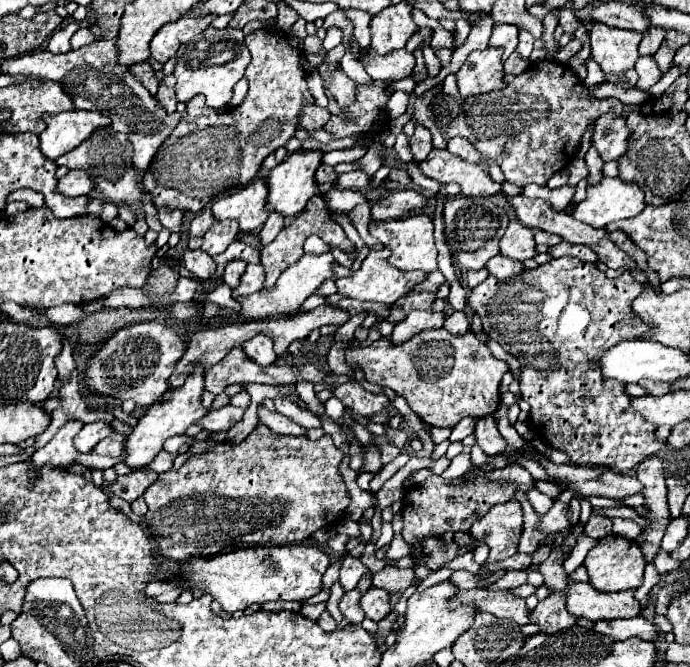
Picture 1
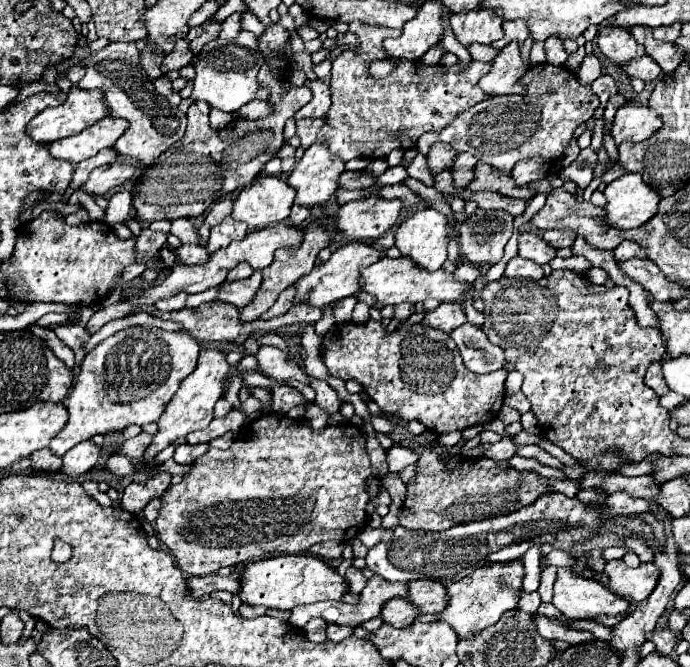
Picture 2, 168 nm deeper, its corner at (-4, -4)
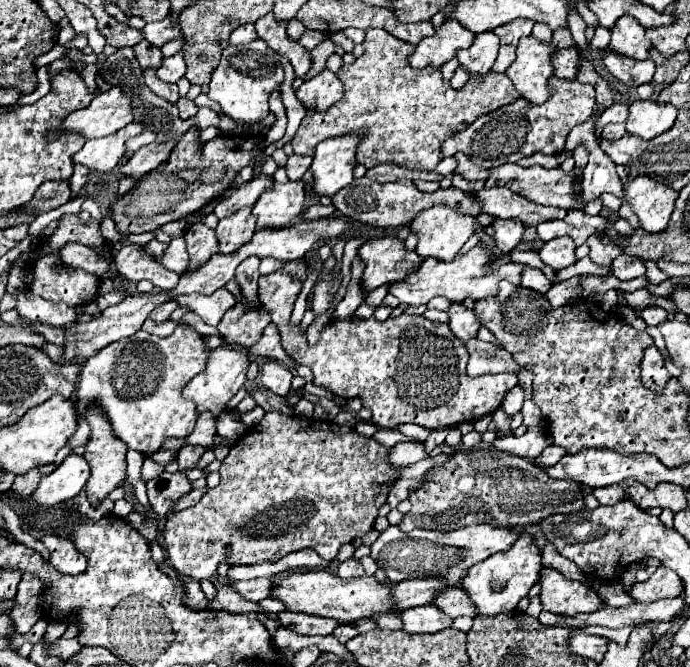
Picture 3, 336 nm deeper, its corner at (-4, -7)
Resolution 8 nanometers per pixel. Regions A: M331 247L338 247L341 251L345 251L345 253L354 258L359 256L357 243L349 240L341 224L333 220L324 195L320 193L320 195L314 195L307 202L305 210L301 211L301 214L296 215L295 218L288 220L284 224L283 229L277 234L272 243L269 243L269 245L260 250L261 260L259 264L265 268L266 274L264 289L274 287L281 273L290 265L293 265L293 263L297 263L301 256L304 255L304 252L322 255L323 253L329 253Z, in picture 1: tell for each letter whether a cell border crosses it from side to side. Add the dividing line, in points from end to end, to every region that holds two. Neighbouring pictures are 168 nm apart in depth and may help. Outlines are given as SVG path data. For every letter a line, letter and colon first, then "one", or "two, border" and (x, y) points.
A: two, border (331, 246), (317, 234), (311, 234), (302, 244), (304, 251)

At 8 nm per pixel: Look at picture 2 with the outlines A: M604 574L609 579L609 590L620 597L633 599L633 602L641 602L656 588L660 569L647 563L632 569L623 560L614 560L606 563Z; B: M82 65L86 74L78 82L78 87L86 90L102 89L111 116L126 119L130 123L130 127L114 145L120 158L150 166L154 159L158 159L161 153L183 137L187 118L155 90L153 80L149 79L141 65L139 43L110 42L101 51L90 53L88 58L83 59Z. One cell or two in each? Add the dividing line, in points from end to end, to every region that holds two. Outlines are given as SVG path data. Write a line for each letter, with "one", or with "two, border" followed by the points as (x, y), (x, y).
A: one
B: one

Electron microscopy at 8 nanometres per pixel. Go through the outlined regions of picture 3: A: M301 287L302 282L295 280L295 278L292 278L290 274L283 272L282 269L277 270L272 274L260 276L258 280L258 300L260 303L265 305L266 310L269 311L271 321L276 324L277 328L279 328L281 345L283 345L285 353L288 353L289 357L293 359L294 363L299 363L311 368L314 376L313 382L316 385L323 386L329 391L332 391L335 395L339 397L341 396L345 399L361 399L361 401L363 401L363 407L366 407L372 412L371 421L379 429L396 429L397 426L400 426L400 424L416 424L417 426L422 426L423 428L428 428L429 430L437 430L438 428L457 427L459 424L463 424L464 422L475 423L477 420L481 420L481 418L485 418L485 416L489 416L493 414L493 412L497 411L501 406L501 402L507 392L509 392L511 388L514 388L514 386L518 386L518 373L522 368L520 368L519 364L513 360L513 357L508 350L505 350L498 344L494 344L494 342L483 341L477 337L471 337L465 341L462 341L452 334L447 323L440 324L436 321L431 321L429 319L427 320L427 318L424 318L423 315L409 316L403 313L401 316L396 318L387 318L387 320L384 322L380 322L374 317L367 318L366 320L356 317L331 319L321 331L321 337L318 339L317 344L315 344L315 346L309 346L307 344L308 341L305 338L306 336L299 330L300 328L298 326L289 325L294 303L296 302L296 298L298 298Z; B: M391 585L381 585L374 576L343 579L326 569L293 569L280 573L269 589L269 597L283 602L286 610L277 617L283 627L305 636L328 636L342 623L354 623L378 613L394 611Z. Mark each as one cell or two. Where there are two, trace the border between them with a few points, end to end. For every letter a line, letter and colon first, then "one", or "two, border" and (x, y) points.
A: two, border (464, 341), (463, 344), (468, 354), (465, 372), (470, 376), (485, 373), (517, 373)
B: two, border (286, 610), (332, 617), (341, 623)

